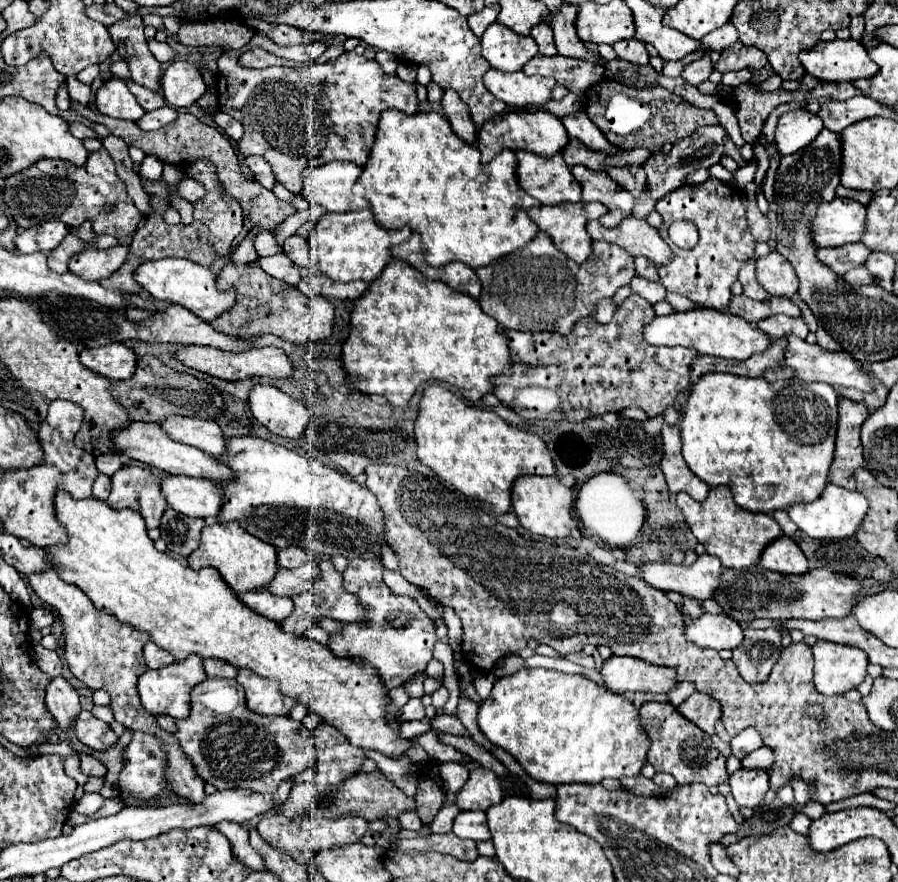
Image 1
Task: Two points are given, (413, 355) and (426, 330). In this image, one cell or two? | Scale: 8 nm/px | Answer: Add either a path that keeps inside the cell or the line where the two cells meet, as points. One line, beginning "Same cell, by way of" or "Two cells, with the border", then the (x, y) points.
Same cell, by way of (417, 338)

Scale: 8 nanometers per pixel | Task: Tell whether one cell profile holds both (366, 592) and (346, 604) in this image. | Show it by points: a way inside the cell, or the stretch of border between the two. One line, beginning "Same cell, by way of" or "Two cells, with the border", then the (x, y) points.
Two cells, with the border (341, 622), (357, 623), (364, 620), (365, 617), (365, 608), (359, 604), (358, 598), (346, 591), (343, 584), (343, 573)

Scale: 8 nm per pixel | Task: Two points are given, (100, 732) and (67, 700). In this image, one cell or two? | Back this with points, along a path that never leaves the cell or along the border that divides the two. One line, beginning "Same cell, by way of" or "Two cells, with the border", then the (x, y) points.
Two cells, with the border (83, 710), (76, 719), (72, 731), (84, 745), (91, 747), (93, 750)

